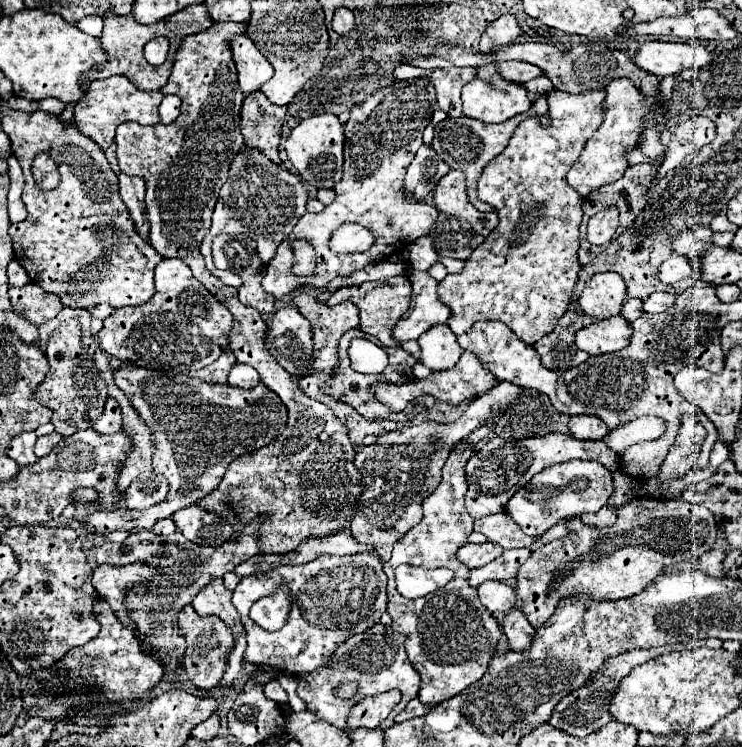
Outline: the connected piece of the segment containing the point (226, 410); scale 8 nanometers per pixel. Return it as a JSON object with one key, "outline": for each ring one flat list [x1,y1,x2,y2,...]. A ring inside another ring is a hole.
{"outline":[[121,363,115,369,115,385,127,395,129,405,151,429,155,447,153,469,169,479,169,497,145,511,93,511,87,515,87,521,99,535,115,529,149,529,157,519,171,517,177,509,189,507,219,485,233,457,269,445,283,433,287,423,287,407,265,385,245,391,233,385,205,383,187,375,167,375,165,371,145,369,133,363]]}

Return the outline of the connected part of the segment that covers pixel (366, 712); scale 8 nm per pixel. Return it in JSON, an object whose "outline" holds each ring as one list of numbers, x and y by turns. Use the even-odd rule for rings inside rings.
{"outline":[[391,689,373,697,361,699,357,705,351,707,347,725,349,729,359,729,359,727,377,727,399,703,401,693,399,689]]}

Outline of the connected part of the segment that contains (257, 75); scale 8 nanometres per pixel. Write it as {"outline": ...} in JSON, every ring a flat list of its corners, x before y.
{"outline":[[247,35,235,37,235,41,231,43,231,51,239,73,239,89,245,97,253,91,259,91,273,77,271,63,259,53,259,49]]}

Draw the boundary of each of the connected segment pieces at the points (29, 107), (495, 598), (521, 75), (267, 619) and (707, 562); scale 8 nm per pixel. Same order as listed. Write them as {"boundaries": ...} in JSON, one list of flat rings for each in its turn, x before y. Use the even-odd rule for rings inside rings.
{"boundaries":[[[11,97,7,103,9,103,9,107,11,107,11,109,27,111,27,113,37,109,37,103,35,103,35,101,27,101,27,99,23,99,23,97]],[[487,581,483,585,477,587,479,599,481,603,491,611,499,611,499,613,507,613,509,609,515,607,517,597,515,597,515,589,509,587,507,583,501,581]],[[503,61,499,63,499,69,507,81,515,81,515,83,527,83,543,75,543,71,537,65,527,61]],[[279,585,273,595,261,597,253,603,251,619,265,627,265,631,277,631,281,629,291,613,291,591,287,585]],[[711,549,699,557,697,567,699,567,699,571,703,571,711,577,723,577,723,567,721,567,723,557,725,557,725,553,721,549]]]}

